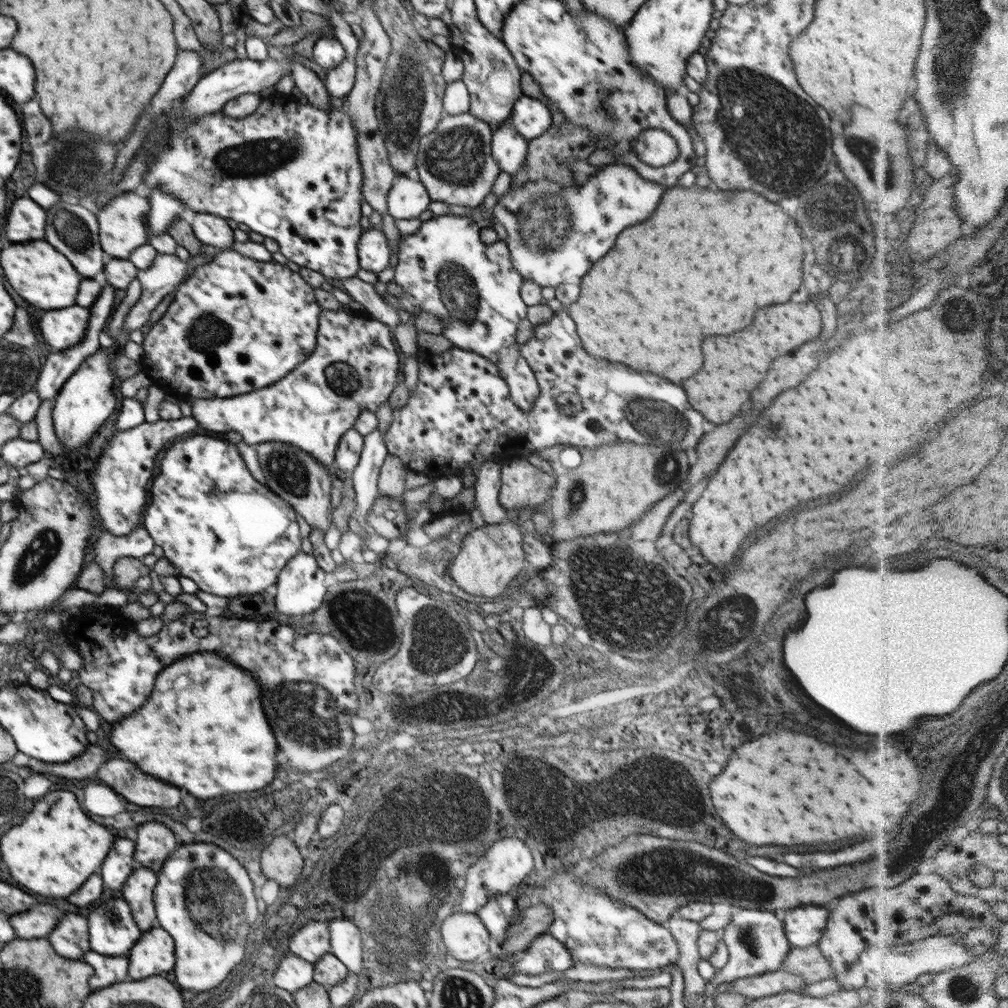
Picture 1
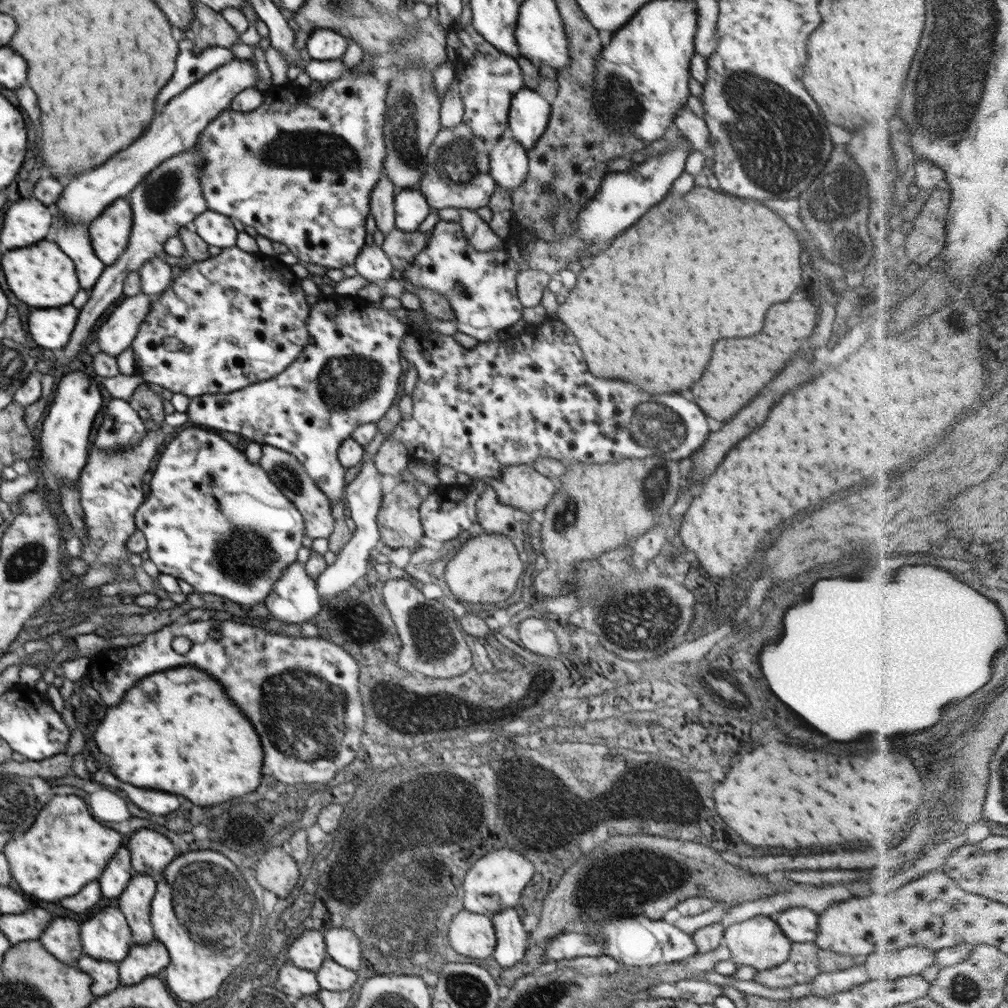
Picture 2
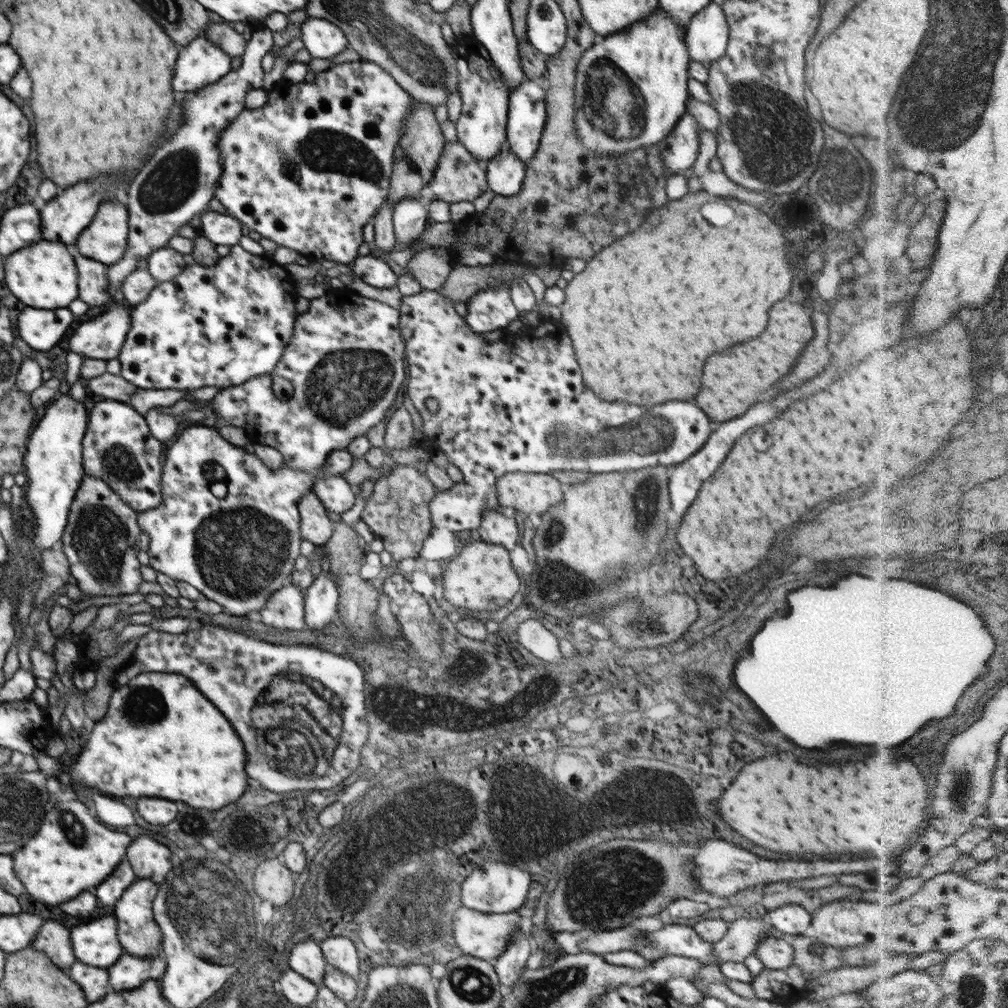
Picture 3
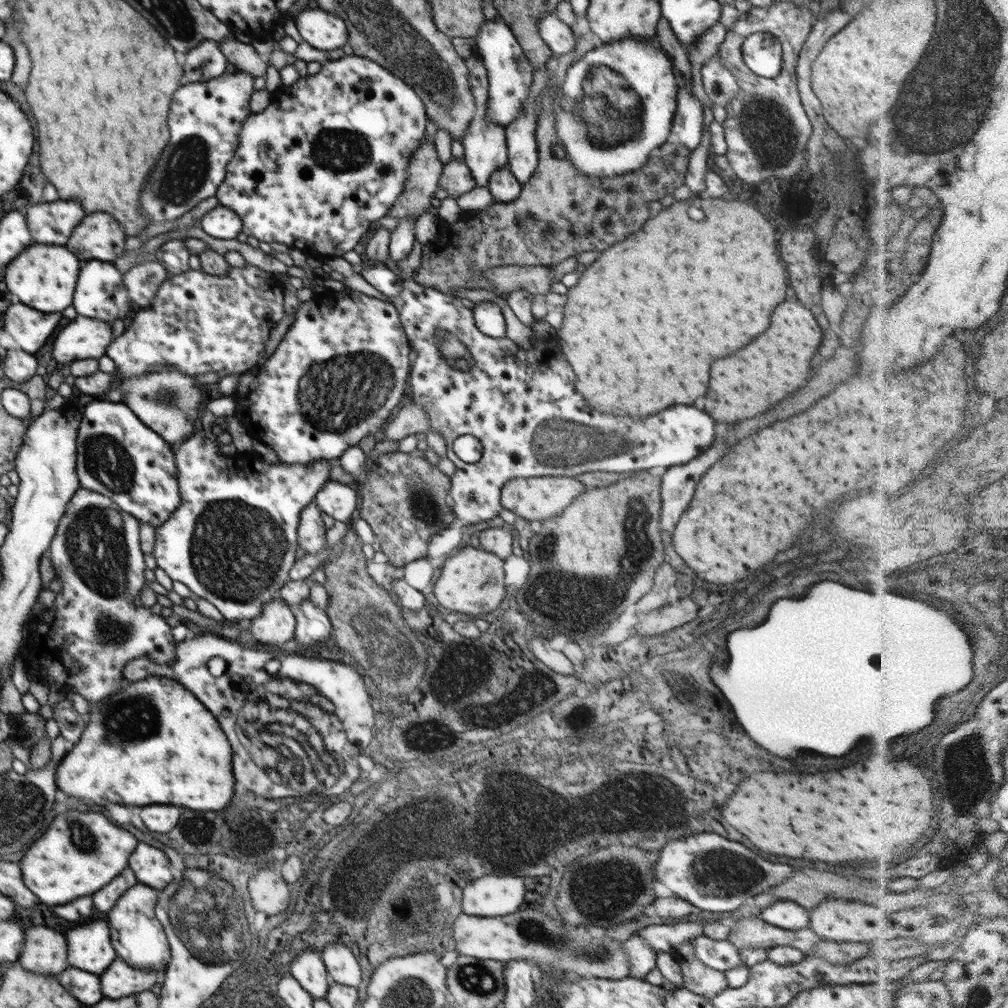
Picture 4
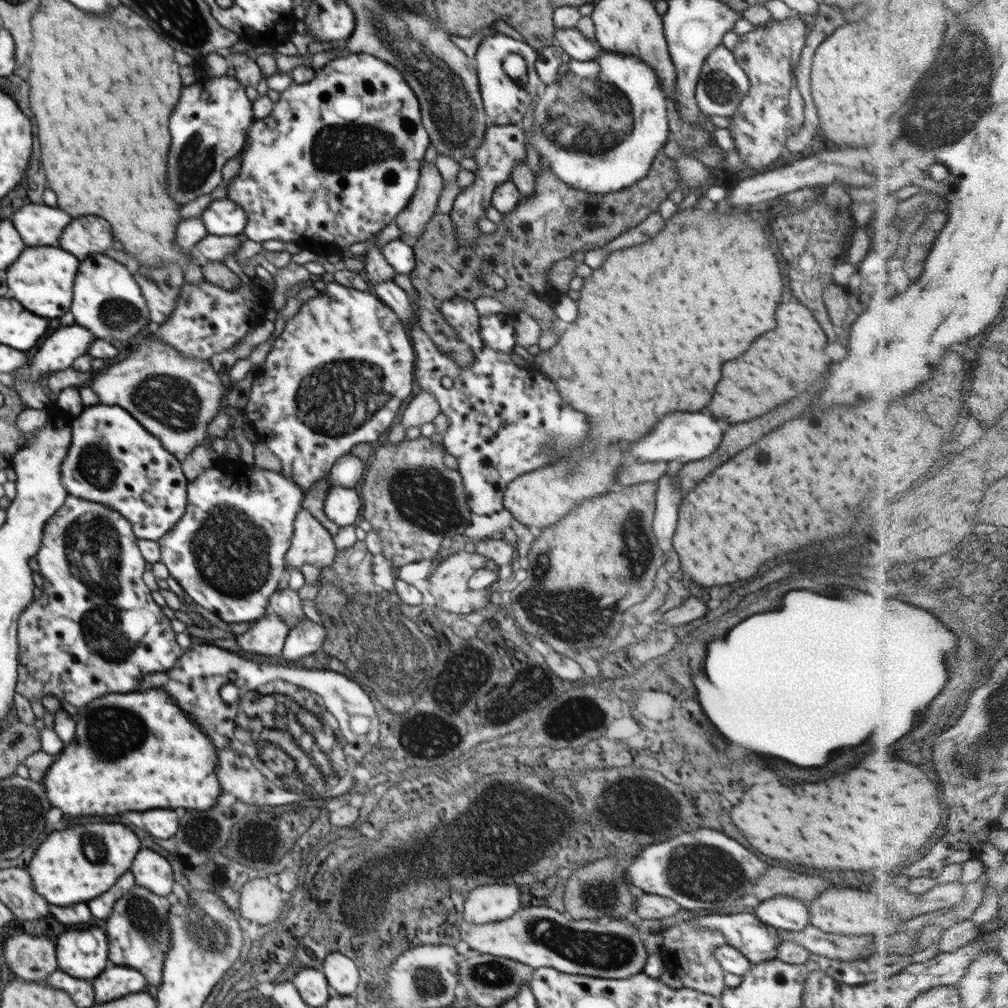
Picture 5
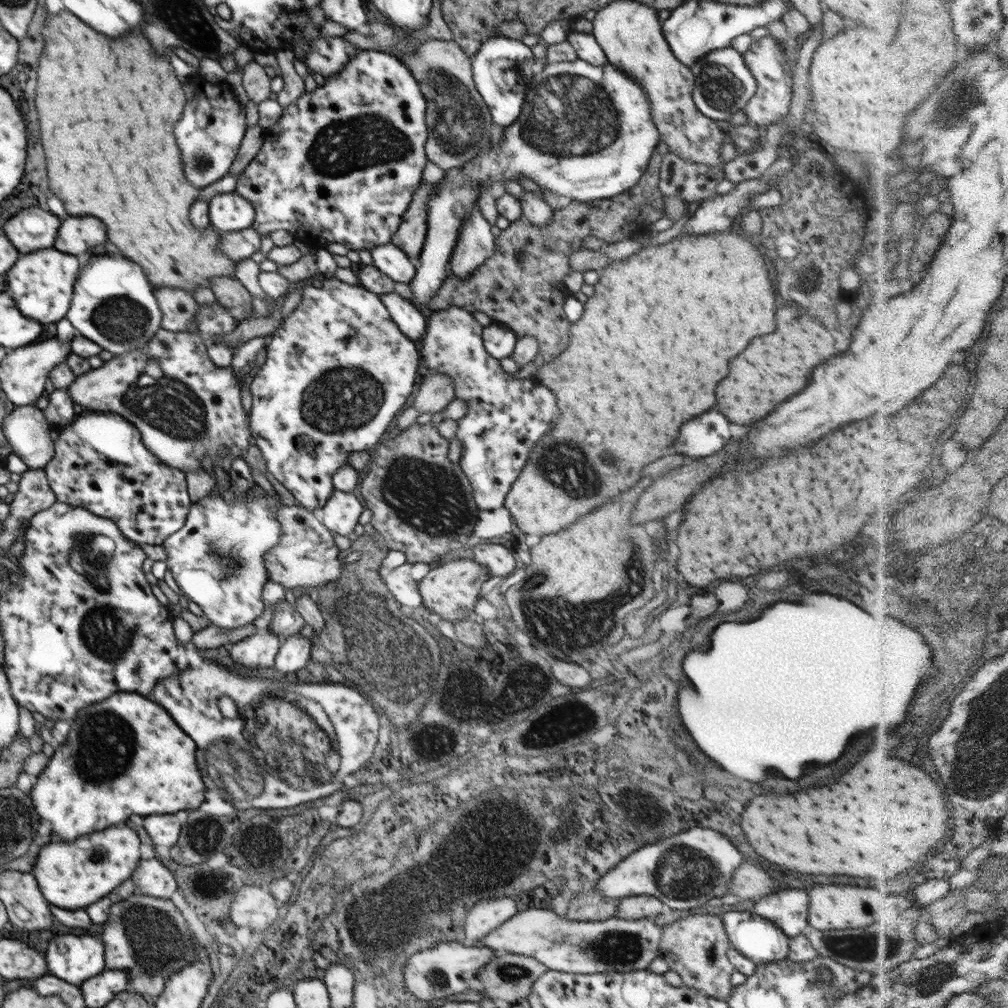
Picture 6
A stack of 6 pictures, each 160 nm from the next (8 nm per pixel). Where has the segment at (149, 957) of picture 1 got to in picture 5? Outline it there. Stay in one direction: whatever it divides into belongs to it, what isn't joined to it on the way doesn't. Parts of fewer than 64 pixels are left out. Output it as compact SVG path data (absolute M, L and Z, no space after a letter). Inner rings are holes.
M119 965L107 967L94 980L94 992L96 992L94 998L96 1002L102 1002L102 1004L147 989L147 982L140 972Z

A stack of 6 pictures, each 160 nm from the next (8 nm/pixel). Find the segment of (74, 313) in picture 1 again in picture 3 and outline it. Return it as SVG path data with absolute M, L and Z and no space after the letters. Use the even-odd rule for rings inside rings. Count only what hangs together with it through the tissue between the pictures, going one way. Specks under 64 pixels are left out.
M24 308L18 316L18 332L20 338L34 350L50 350L66 336L72 322L74 315L68 308Z

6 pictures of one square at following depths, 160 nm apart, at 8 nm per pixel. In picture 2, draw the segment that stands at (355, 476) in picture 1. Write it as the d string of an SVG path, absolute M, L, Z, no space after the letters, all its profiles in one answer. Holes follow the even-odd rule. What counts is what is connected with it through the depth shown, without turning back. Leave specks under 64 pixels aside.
M372 459L362 460L362 467L358 472L358 476L346 487L346 507L350 509L350 518L356 524L356 531L353 533L351 540L337 554L336 561L332 565L328 565L328 568L325 568L323 573L315 580L317 582L317 591L321 596L322 606L326 606L327 600L331 599L335 594L350 588L359 578L363 578L367 572L366 567L370 562L370 552L381 544L376 519L383 498L382 477Z

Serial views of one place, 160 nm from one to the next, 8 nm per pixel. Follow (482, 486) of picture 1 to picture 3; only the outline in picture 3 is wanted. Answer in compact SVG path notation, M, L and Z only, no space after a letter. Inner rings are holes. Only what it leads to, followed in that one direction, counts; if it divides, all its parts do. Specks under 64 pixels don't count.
M486 509L478 527L482 541L505 546L509 552L517 546L518 525L514 518L508 518L496 509Z

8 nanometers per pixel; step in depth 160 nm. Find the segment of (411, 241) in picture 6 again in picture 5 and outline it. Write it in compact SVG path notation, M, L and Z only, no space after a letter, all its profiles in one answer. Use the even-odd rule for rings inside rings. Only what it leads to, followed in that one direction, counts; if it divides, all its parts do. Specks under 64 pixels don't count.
M425 159L421 164L418 186L408 201L407 207L395 218L402 234L418 238L434 216L443 191L444 181L435 163Z

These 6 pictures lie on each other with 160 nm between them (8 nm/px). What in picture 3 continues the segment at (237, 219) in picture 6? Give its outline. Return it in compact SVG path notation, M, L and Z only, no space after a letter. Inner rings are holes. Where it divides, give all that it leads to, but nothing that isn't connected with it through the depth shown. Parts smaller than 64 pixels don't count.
M206 210L201 216L199 233L215 245L230 246L239 244L242 228L230 214Z

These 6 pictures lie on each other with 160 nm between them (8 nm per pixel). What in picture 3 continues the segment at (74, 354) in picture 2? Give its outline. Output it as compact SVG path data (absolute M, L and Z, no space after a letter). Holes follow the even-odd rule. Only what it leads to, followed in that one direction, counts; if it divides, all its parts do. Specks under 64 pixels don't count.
M265 26L253 28L251 38L247 41L242 65L239 70L230 71L220 80L212 84L197 88L192 92L186 92L183 98L183 123L178 128L178 132L146 162L146 166L134 176L130 182L128 190L128 212L129 212L129 237L127 250L124 256L114 264L107 265L109 292L112 296L115 290L121 287L126 276L137 268L139 258L147 258L155 250L167 246L167 242L178 235L178 230L185 223L190 222L196 214L208 210L208 203L214 197L214 191L218 186L219 178L223 173L223 166L218 150L220 136L226 130L232 120L234 120L245 108L246 95L252 90L258 90L264 86L264 71L261 63L264 56L271 53L273 46L272 32Z

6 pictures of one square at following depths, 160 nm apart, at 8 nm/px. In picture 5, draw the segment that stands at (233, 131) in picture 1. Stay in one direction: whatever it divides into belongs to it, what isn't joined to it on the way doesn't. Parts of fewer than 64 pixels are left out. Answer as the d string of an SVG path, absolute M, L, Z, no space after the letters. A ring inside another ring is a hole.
M352 53L350 56L337 57L321 70L317 70L312 80L302 84L293 82L284 92L280 93L280 98L274 103L270 115L253 121L247 131L247 136L242 150L239 173L230 181L225 197L243 208L246 213L247 223L243 234L248 239L260 243L266 240L294 242L301 250L311 250L324 256L334 255L355 242L368 242L368 238L381 232L399 215L400 211L407 207L408 201L418 186L424 153L430 146L429 135L421 121L420 101L412 88L408 86L407 80L404 80L403 74L392 65L367 53Z

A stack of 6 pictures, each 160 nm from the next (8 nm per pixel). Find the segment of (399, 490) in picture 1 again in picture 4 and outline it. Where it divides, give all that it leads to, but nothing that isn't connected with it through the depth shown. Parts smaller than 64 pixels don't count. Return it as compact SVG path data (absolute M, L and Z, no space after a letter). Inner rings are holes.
M412 403L400 409L398 414L390 423L385 424L385 440L400 441L406 436L416 432L427 432L430 430L427 421L426 409L419 404Z

